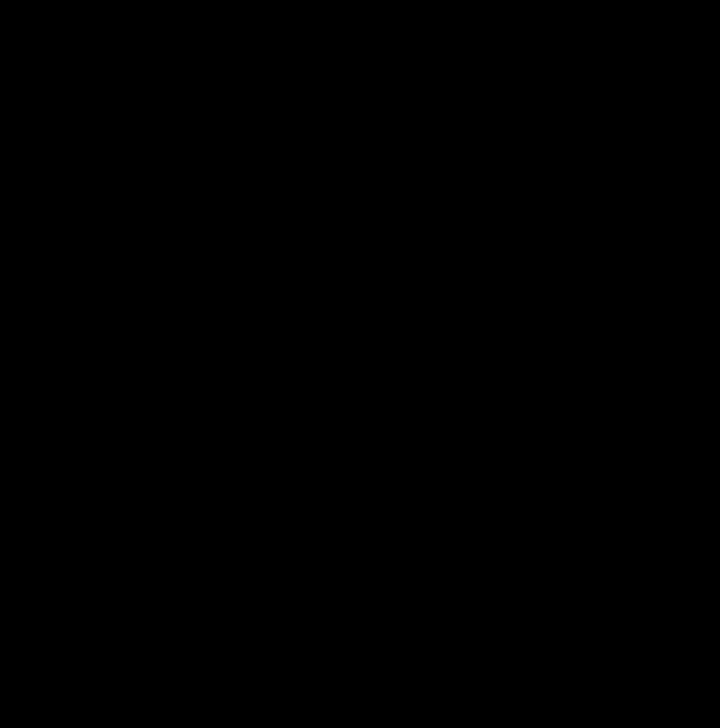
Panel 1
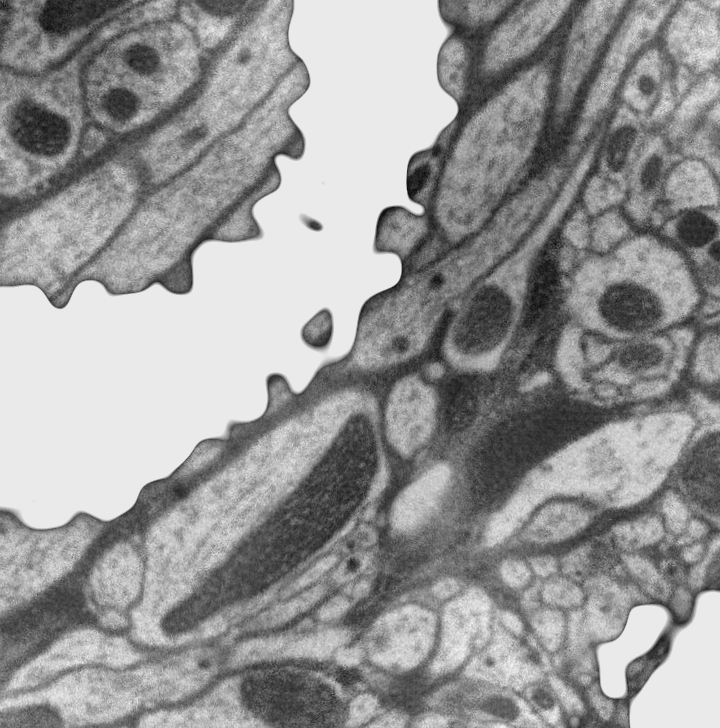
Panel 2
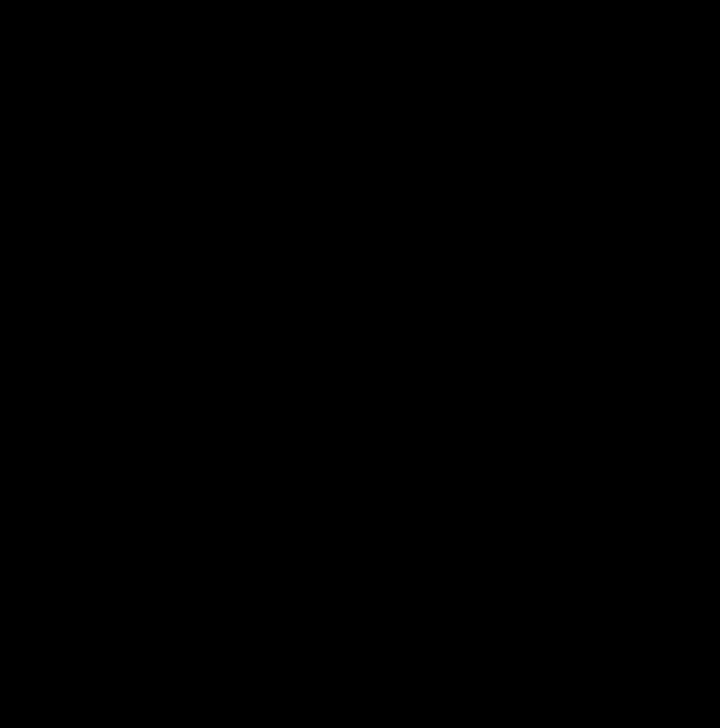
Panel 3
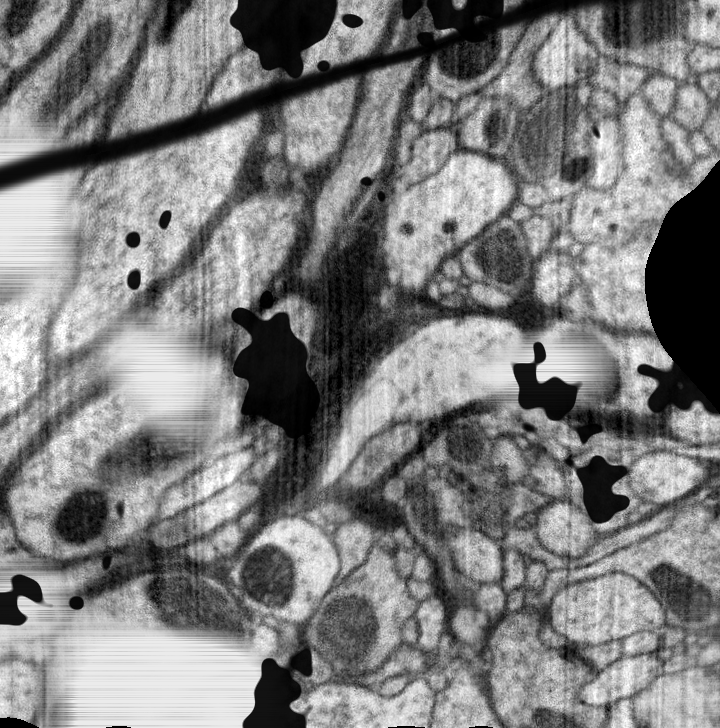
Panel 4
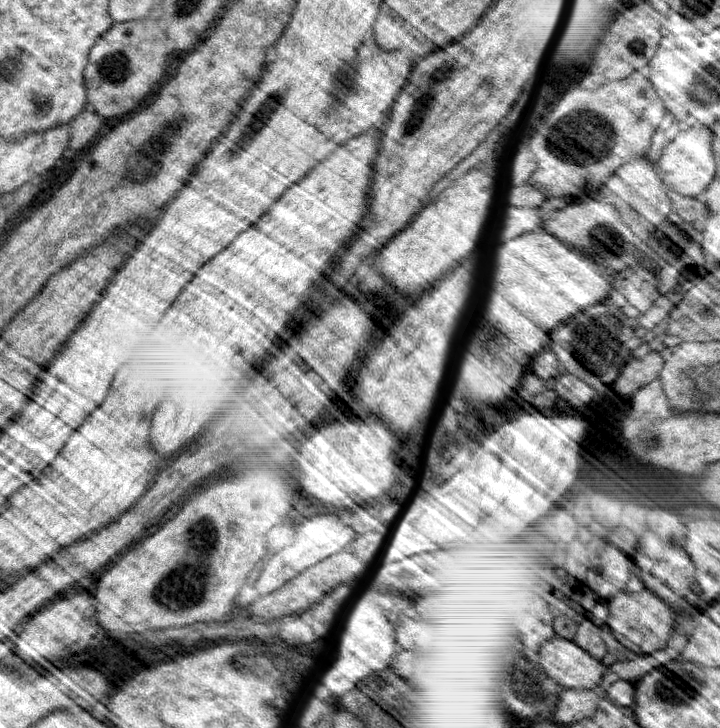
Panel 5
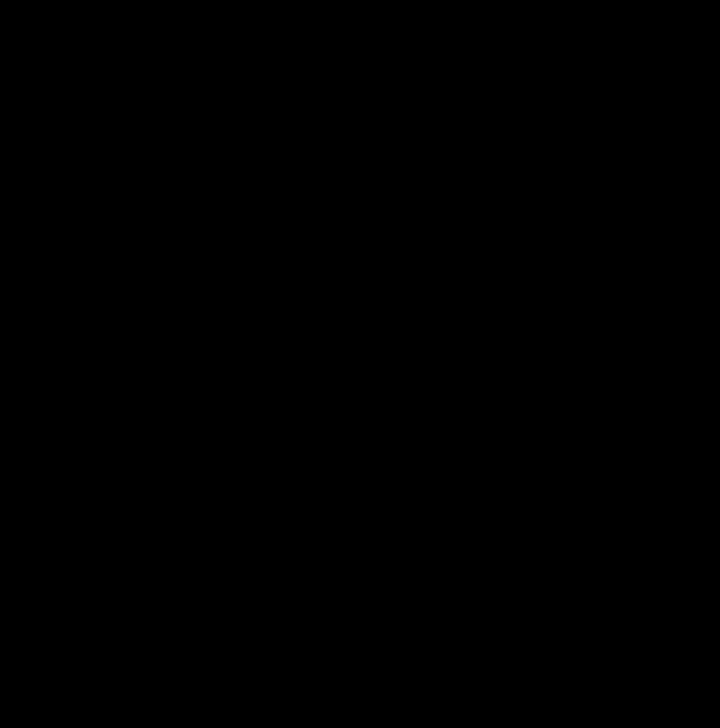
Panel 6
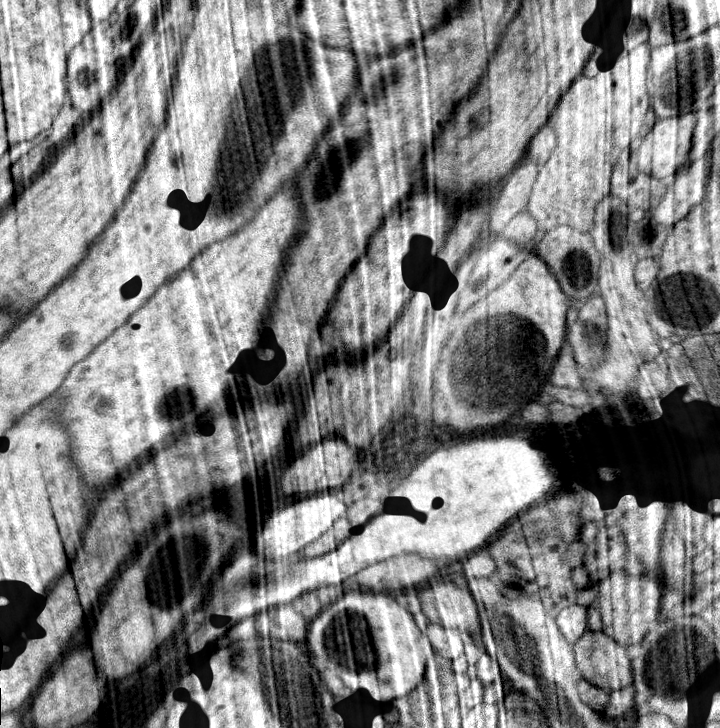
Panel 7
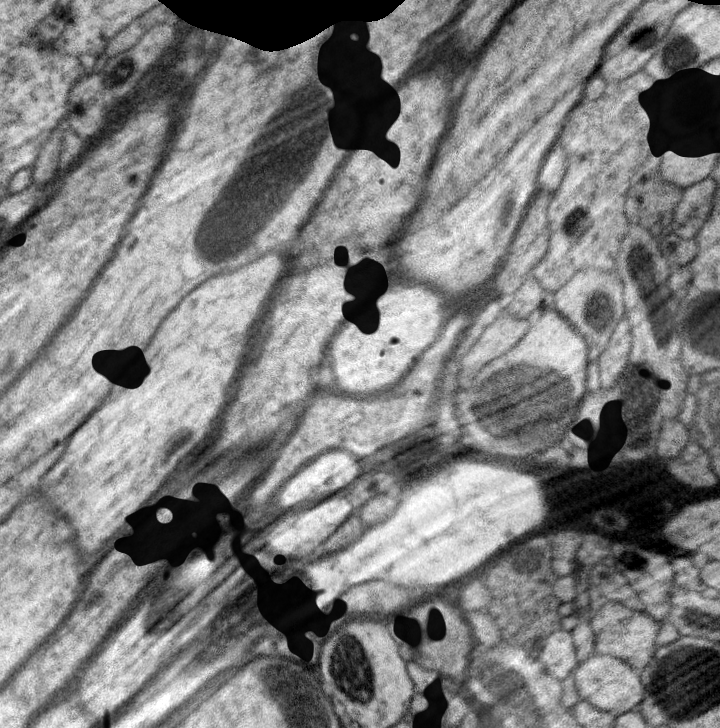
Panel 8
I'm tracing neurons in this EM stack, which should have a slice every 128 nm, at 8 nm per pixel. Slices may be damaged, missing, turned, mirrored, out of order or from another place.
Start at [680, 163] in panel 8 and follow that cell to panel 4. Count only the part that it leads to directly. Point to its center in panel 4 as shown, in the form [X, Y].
[564, 59]

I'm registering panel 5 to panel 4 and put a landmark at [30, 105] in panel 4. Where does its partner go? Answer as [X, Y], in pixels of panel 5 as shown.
[120, 153]

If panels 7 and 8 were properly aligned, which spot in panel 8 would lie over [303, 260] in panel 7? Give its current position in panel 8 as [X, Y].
[304, 294]

